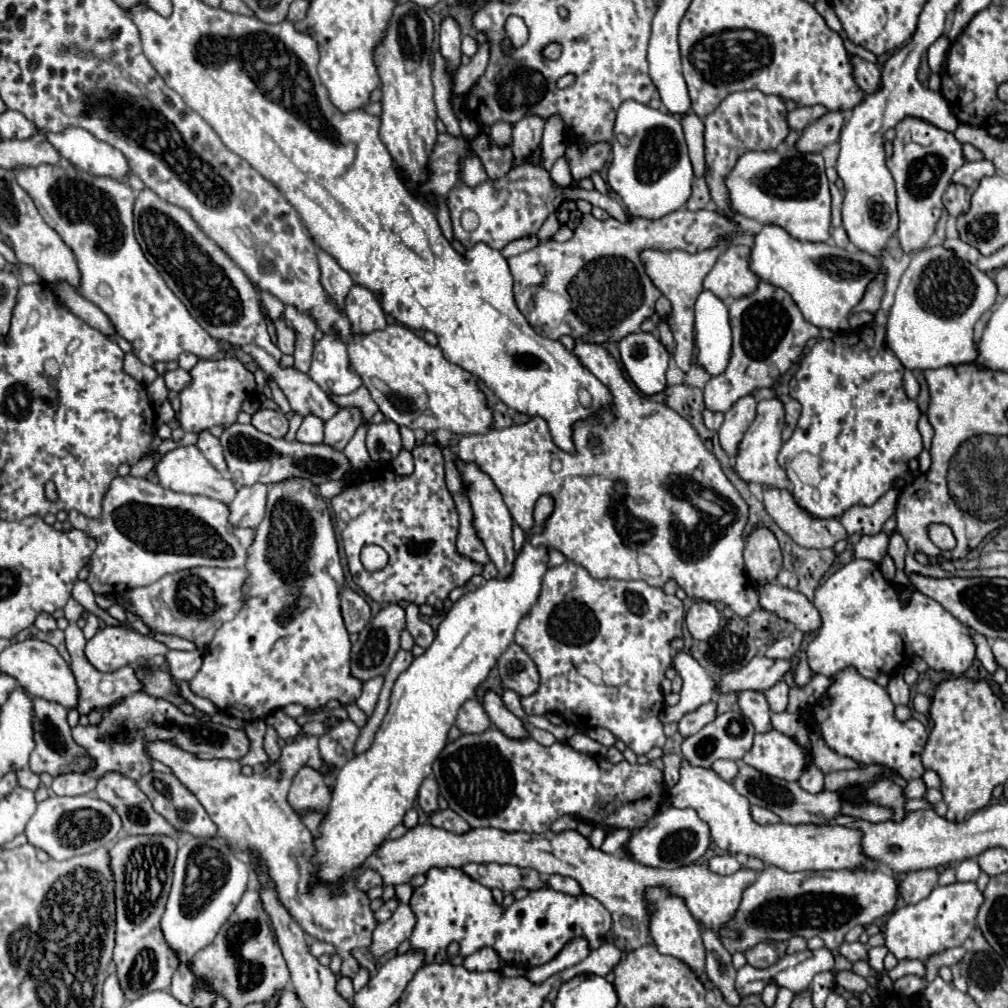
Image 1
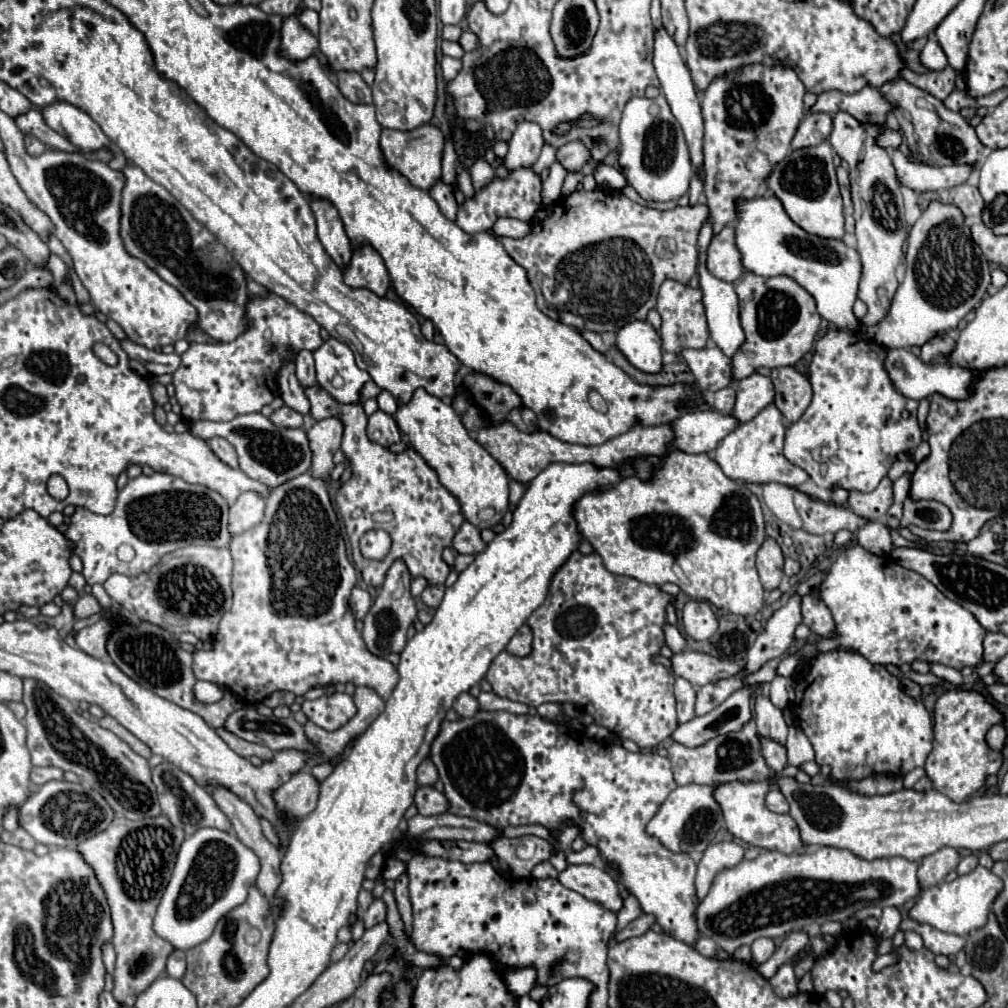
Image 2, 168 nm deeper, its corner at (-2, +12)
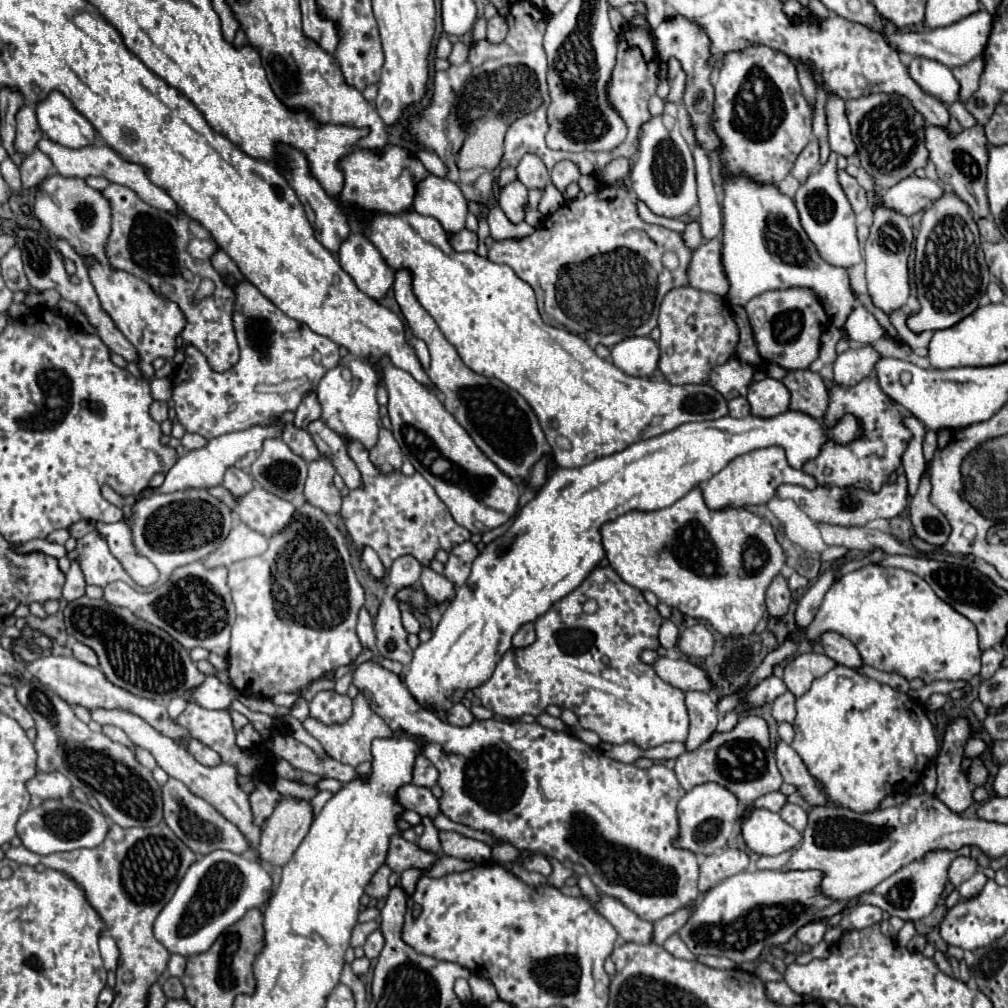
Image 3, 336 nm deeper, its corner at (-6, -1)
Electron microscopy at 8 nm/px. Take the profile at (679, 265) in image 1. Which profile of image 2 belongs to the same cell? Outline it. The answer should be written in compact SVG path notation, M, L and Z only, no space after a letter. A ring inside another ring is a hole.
M752 63L716 77L704 97L702 97L702 117L704 117L704 193L712 213L714 233L718 233L728 221L734 221L734 199L754 197L760 193L762 185L774 171L778 163L784 161L790 149L790 141L804 117L802 97L806 89L798 79L796 71L784 65L764 65Z

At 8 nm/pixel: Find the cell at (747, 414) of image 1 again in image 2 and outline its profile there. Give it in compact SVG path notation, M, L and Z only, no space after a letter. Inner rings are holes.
M752 373L750 377L744 377L736 383L736 405L732 415L746 423L754 419L764 407L768 407L774 401L774 385L772 379L760 373Z

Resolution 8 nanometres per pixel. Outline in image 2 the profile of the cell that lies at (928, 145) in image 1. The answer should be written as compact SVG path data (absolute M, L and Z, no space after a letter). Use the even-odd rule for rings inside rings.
M898 79L894 83L886 83L880 87L880 91L896 107L894 115L898 119L898 125L902 127L902 133L906 137L908 147L912 149L910 159L920 161L920 163L930 163L936 167L962 165L962 163L972 165L972 167L978 165L984 145L980 143L974 127L970 125L970 121L966 117L946 109L940 99L910 85L904 79Z

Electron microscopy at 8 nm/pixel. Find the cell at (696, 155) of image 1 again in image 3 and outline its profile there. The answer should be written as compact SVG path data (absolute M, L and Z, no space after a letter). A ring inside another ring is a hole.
M692 220L692 222L688 222L686 224L686 230L684 230L684 234L682 234L682 238L684 238L684 242L686 242L686 246L688 248L696 248L698 244L702 244L702 234L700 234L700 224L696 222L696 220Z

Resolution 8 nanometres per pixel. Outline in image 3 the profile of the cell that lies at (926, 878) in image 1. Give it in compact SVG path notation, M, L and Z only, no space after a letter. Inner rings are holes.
M956 856L948 868L948 882L952 886L960 886L962 882L966 882L974 872L978 870L976 860L972 858L964 858L964 856Z

